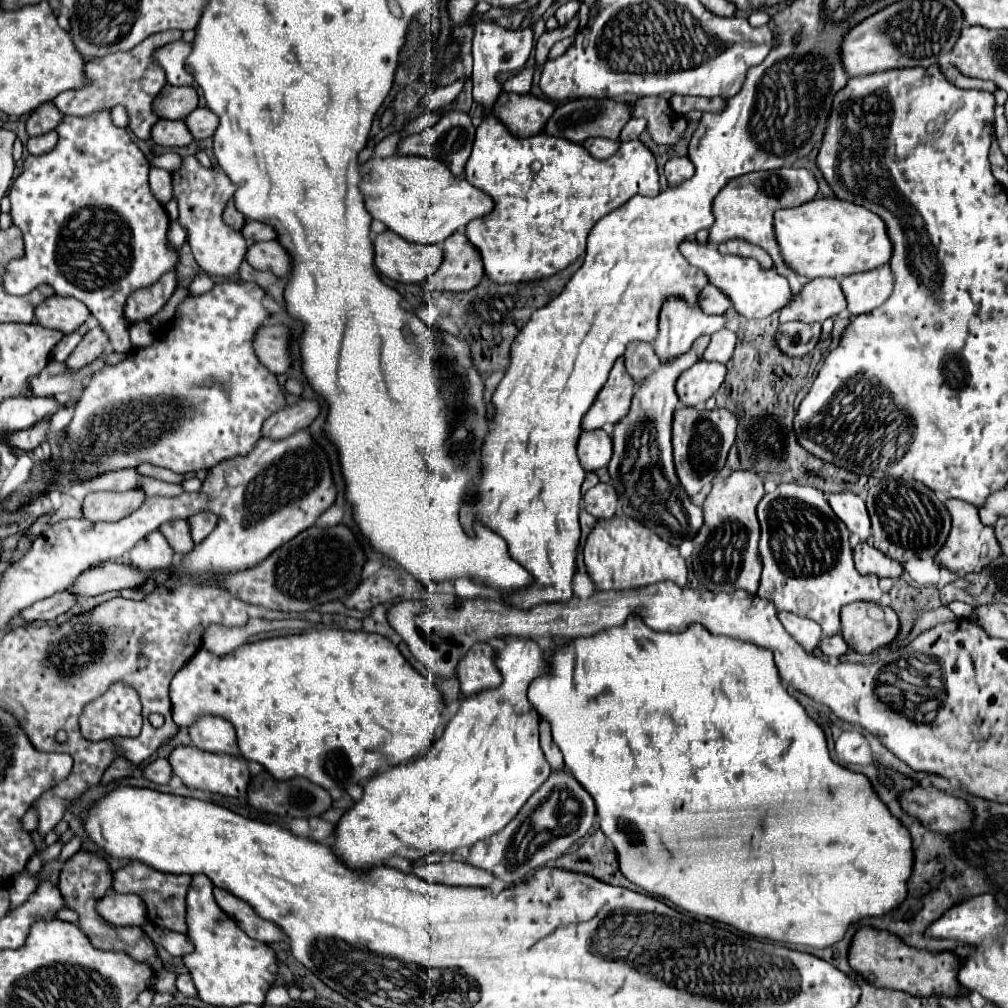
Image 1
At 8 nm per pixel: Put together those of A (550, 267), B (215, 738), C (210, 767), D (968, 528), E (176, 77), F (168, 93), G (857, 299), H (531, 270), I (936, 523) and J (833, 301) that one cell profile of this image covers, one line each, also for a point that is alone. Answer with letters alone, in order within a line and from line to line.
A H
B
C
D
E
F
G
I
J

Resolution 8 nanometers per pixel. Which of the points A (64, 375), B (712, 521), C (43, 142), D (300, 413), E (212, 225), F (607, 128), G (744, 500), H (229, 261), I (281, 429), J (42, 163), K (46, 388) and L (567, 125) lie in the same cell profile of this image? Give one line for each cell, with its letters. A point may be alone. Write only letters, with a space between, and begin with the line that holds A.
A K
B G
C
D I
E H
F L
J

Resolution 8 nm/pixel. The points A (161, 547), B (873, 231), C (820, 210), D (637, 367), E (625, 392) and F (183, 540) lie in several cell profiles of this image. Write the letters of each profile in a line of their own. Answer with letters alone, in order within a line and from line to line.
A
B C
D
E
F

